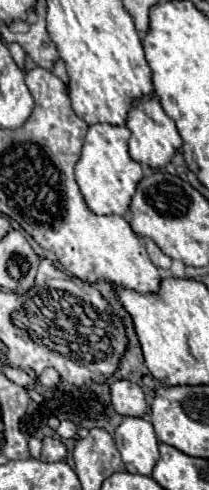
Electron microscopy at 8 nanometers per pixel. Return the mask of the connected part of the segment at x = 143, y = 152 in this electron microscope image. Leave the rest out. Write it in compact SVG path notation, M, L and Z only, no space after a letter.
M144 98L144 100L136 102L128 114L126 126L132 132L130 146L128 146L130 156L140 164L150 166L152 170L158 170L158 168L170 164L174 154L182 148L182 138L174 126L174 122L166 116L166 112L162 110L162 106L156 98Z

